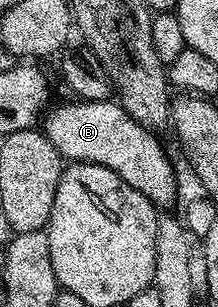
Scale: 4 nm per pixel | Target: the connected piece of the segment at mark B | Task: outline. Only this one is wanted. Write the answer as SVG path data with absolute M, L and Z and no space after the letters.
M109 99L95 101L94 103L72 102L65 103L62 107L55 108L56 106L54 106L43 119L43 133L49 138L51 145L55 145L55 149L60 153L62 160L103 165L119 177L123 177L123 181L127 181L127 185L131 185L131 189L143 193L143 197L150 199L154 207L169 209L169 206L177 199L177 175L173 172L172 161L165 156L164 145L153 136L156 134L139 121L135 121L135 117L127 114L120 102L110 101Z

